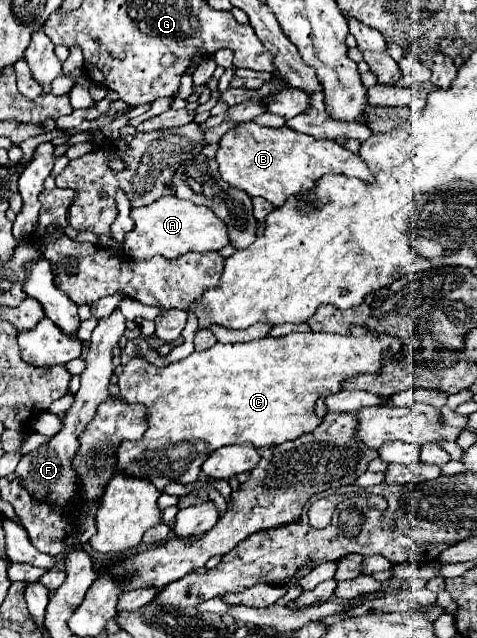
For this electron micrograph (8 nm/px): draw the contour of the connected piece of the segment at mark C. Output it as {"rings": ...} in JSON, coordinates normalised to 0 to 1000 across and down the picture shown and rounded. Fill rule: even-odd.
{"rings":[[[738,509],[730,525],[704,522],[608,522],[574,531],[553,528],[524,538],[465,541],[453,538],[444,547],[407,550],[398,560],[361,569],[352,575],[314,572],[302,560],[285,556],[264,572],[247,594],[252,622],[268,632],[302,632],[310,641],[310,676],[298,691],[260,691],[247,704],[247,738],[273,748],[298,748],[323,757],[327,766],[344,766],[352,757],[373,754],[398,760],[419,745],[419,729],[457,701],[491,694],[528,694],[541,701],[583,697],[650,679],[675,663],[662,650],[662,629],[683,625],[717,613],[717,600],[759,585],[797,585],[809,563],[843,566],[843,538],[834,528],[792,525],[767,513]]]}

